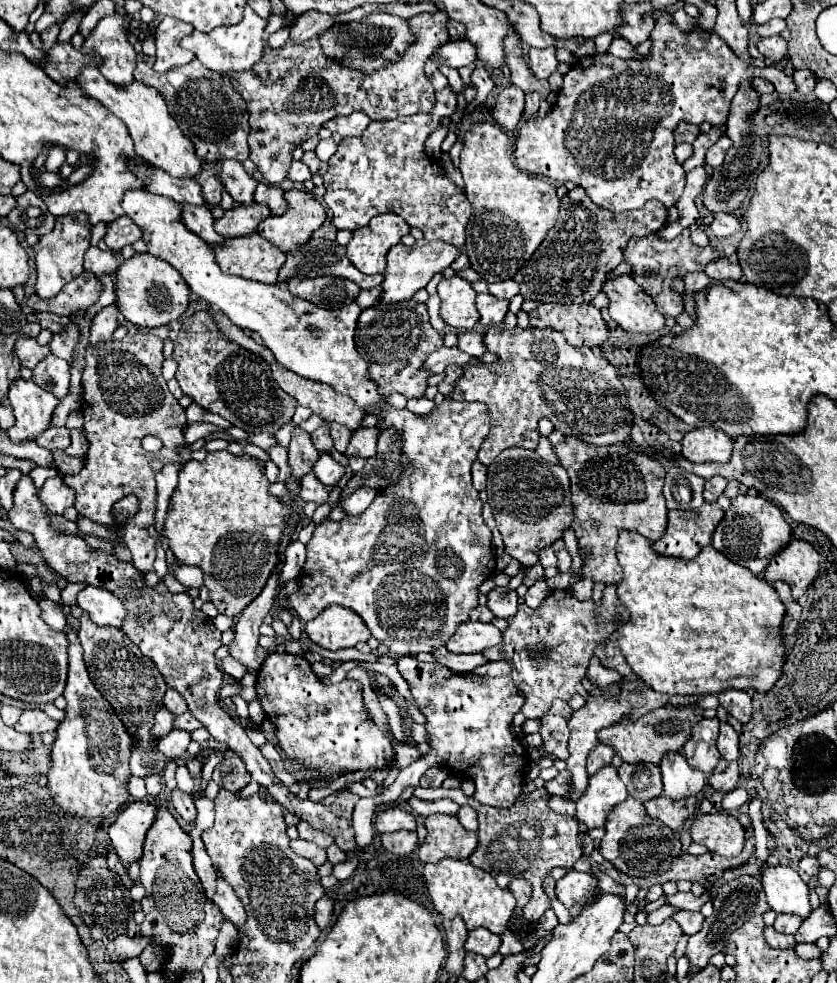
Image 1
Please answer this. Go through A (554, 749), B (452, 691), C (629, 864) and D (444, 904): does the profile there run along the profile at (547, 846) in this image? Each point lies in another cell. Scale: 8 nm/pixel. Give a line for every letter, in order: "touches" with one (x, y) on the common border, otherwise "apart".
A: apart
B: touches (515, 801)
C: apart
D: touches (488, 873)

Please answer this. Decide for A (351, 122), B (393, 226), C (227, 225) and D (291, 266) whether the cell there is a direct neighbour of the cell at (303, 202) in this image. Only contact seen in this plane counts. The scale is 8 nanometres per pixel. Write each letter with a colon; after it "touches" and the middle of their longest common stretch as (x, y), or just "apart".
A: apart
B: apart
C: touches (261, 221)
D: touches (298, 244)

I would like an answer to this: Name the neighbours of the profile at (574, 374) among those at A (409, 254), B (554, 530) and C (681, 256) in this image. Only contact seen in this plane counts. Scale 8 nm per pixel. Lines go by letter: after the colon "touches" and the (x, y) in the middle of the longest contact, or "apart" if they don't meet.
A: apart
B: touches (508, 448)
C: apart

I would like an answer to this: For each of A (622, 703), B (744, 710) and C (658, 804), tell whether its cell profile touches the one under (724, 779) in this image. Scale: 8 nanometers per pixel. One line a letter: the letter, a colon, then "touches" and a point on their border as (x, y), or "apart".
A: apart
B: apart
C: apart

